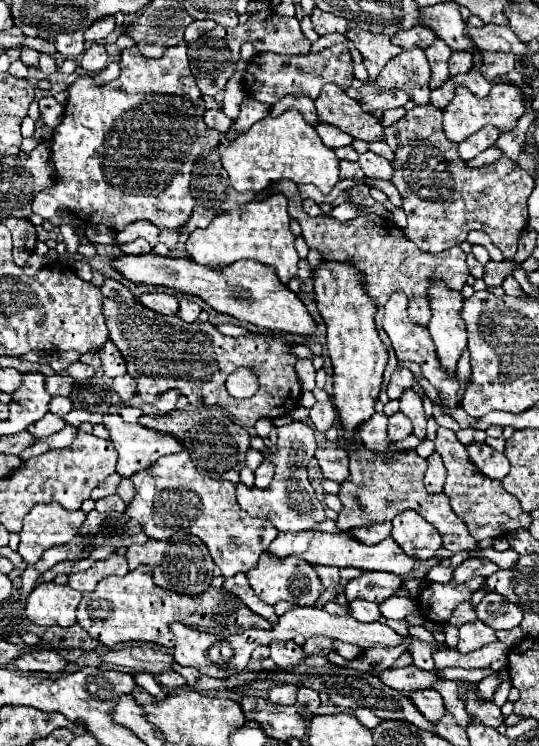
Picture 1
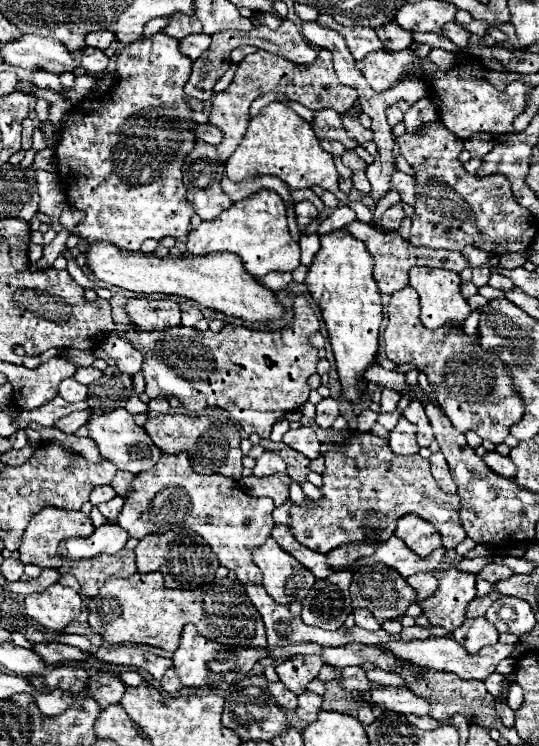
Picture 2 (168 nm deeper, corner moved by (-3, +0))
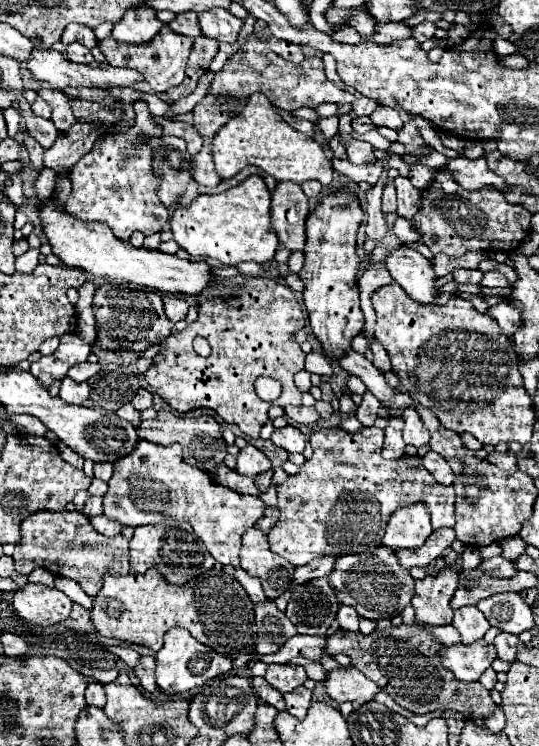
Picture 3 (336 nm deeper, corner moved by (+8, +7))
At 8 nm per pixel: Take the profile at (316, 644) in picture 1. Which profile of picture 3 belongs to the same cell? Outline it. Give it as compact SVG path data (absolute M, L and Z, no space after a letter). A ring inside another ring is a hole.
M377 625L373 633L335 633L327 637L327 653L337 655L345 653L351 657L351 665L355 665L367 679L385 689L403 709L425 715L437 709L453 709L469 715L471 721L487 719L495 711L495 703L489 691L479 683L463 683L457 681L455 675L445 669L439 661L439 653L443 643L431 635L425 625Z

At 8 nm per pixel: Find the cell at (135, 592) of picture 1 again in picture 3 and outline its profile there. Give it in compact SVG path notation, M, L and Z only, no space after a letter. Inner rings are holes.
M151 567L145 575L139 575L139 573L117 575L117 577L105 575L103 589L95 597L95 605L91 609L91 621L103 637L143 645L143 647L149 647L151 651L159 651L163 647L163 635L171 627L187 629L197 641L201 641L203 645L211 647L213 651L219 651L221 655L231 657L231 659L235 659L241 653L253 653L253 645L257 643L257 625L255 625L255 615L253 615L253 603L249 601L249 595L237 583L237 579L233 575L223 573L221 569L211 569L203 575L199 575L197 579L191 579L185 585L167 583L165 577L155 567Z

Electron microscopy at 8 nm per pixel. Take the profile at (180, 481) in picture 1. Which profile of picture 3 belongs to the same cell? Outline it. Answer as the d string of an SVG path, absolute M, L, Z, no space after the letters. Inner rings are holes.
M143 439L129 455L113 463L109 491L103 497L103 513L121 521L121 525L139 527L167 519L191 523L197 537L201 537L215 561L237 567L235 579L243 585L253 603L265 603L267 597L263 593L261 581L249 577L249 573L239 567L239 547L241 535L263 517L265 509L267 505L261 501L261 497L239 495L223 485L217 485L209 473L187 465L181 457L181 445L161 447Z

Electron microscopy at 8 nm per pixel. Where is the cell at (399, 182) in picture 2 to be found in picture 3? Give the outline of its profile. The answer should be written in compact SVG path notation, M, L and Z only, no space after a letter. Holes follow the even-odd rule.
M397 177L395 187L397 187L397 215L405 217L407 221L413 221L413 217L421 209L421 193L405 177Z

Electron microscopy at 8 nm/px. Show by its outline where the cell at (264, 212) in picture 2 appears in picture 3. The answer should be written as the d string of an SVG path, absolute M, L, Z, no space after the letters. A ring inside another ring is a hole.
M249 175L239 185L217 193L197 195L191 205L177 207L171 215L173 239L191 255L207 255L237 265L243 261L269 263L277 251L277 235L269 219L271 193L259 175Z

